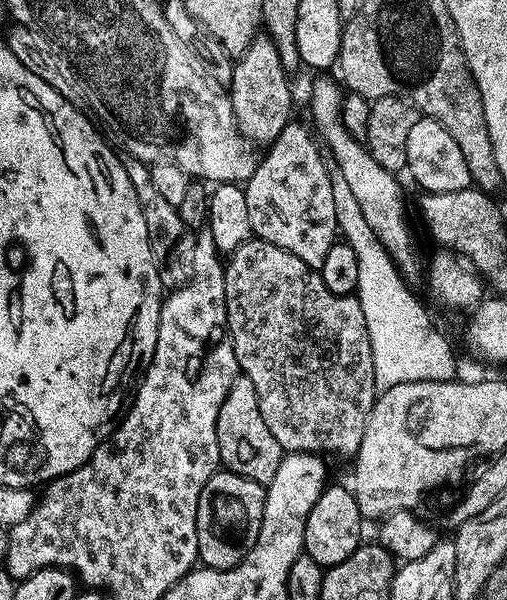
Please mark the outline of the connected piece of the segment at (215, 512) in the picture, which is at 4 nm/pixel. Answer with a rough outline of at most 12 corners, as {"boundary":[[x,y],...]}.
{"boundary":[[223,468],[198,496],[199,561],[229,570],[254,548],[265,487]]}

